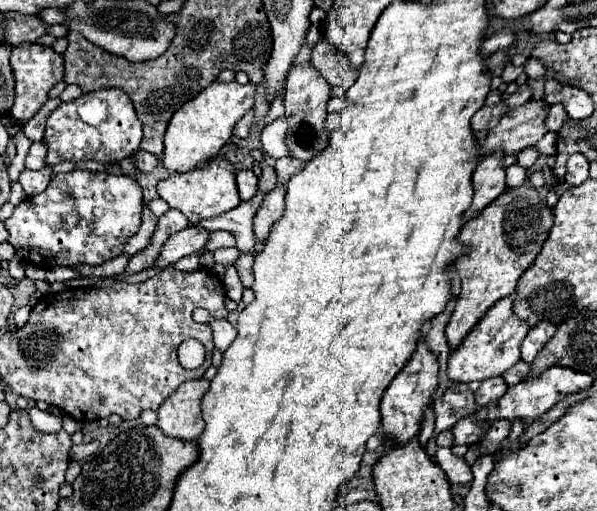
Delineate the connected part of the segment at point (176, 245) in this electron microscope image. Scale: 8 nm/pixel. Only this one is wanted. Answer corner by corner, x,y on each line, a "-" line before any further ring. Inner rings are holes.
187,226
185,230
177,232
177,236
169,236
169,240
165,240
165,248
161,248
161,256
157,256
157,264
153,266
155,268
173,266
183,256
203,250
207,238
209,238
207,230
201,230
197,226

